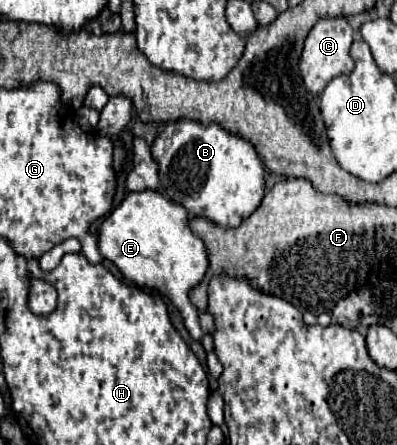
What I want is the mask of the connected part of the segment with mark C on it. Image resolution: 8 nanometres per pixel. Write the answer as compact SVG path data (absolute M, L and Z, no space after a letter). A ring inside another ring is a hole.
M323 18L309 30L309 34L303 40L303 52L299 60L299 72L307 92L319 96L333 78L349 74L353 70L355 64L349 54L351 42L353 42L353 28L345 18Z

